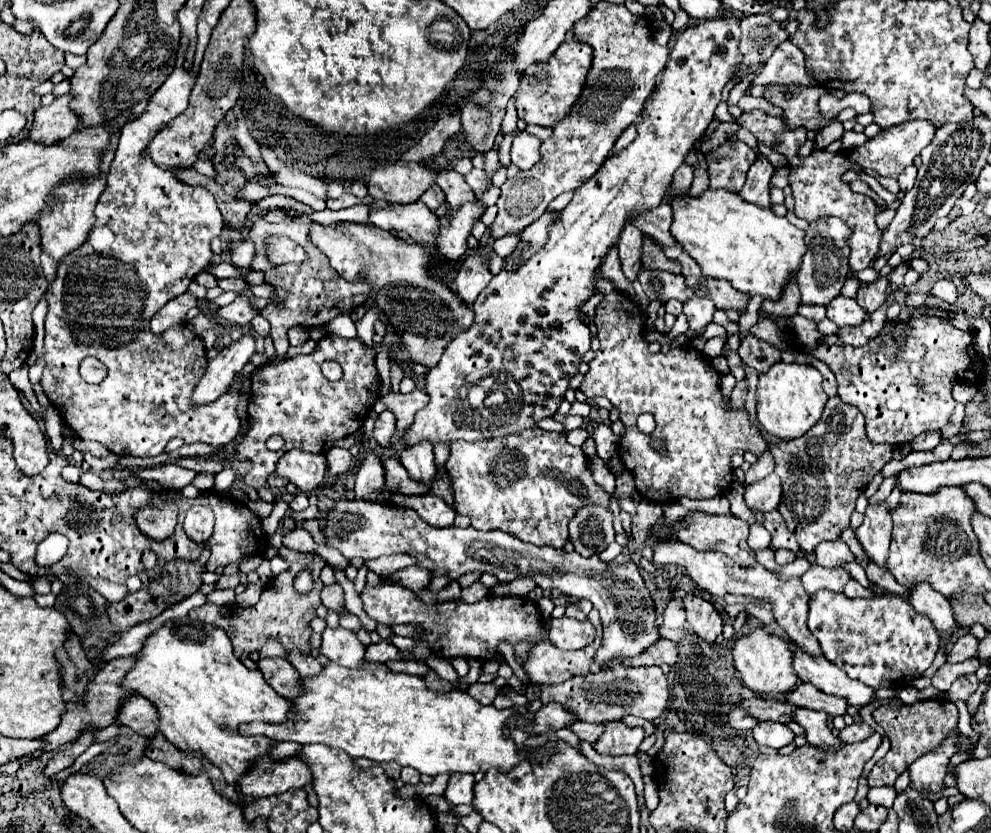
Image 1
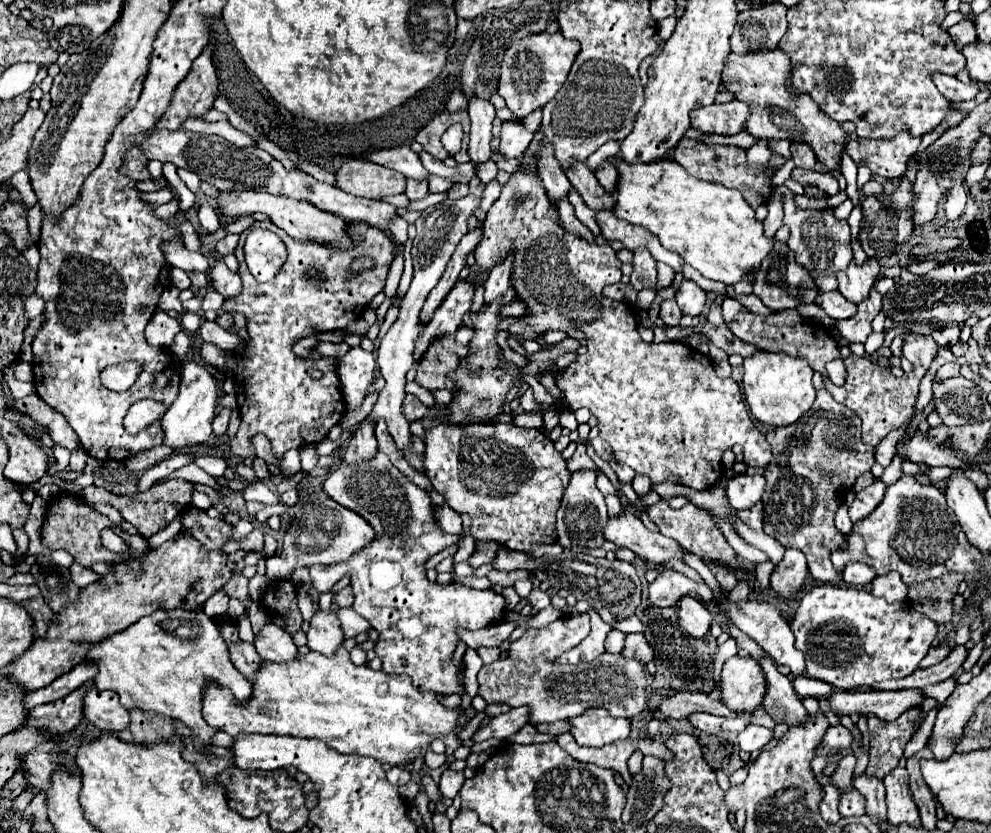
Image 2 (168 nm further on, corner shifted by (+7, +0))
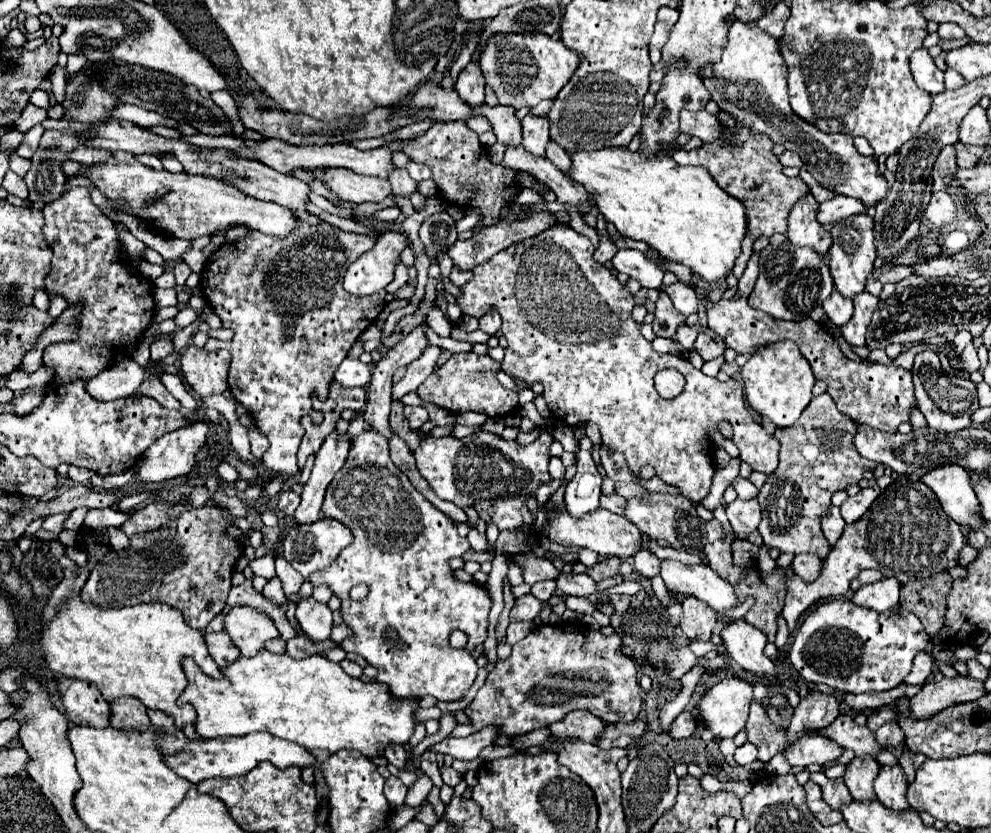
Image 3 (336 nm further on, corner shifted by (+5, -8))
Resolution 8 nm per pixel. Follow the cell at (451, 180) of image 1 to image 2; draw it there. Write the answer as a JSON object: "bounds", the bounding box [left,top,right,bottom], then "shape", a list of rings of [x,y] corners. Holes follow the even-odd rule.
{"bounds":[366,146,430,180],"shape":[[[410,146],[376,150],[376,152],[370,152],[366,158],[370,162],[380,164],[380,166],[402,172],[406,178],[414,178],[414,180],[428,180],[430,178],[430,172],[422,166],[420,156]]]}

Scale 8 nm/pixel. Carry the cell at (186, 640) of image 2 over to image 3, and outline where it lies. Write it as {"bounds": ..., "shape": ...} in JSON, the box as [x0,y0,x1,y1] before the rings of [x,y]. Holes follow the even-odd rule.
{"bounds":[36,596,220,730],"shape":[[[74,596],[66,598],[48,622],[38,618],[36,634],[44,650],[48,670],[68,678],[90,680],[108,702],[120,696],[134,696],[146,708],[170,714],[180,730],[196,718],[190,704],[178,702],[188,684],[180,660],[184,656],[192,656],[204,674],[212,678],[220,676],[218,664],[206,650],[204,634],[190,628],[180,612],[168,604],[100,608],[82,602],[80,596]]]}

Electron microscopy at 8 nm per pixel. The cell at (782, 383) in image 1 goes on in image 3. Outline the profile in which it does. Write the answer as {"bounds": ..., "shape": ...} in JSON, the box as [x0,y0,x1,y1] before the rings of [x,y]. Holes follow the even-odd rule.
{"bounds":[742,340,816,428],"shape":[[[780,340],[772,342],[768,346],[758,348],[750,356],[750,360],[742,366],[742,386],[748,398],[748,404],[762,416],[768,416],[778,428],[792,426],[802,410],[810,404],[812,400],[812,386],[816,382],[808,360],[800,354],[798,346],[790,340]]]}

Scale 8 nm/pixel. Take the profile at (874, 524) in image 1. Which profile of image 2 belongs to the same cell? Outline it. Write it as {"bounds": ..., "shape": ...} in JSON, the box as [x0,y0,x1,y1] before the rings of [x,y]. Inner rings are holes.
{"bounds":[848,480,886,522],"shape":[[[876,480],[874,484],[870,484],[862,492],[858,492],[856,500],[848,506],[848,514],[850,514],[852,522],[858,522],[858,520],[864,520],[866,516],[870,516],[870,512],[874,512],[874,508],[878,508],[878,504],[882,502],[884,492],[886,492],[886,484],[882,480]]]}

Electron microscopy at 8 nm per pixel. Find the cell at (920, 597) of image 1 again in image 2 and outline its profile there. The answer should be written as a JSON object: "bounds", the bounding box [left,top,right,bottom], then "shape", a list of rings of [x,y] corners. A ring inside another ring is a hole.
{"bounds":[870,572,908,602],"shape":[[[898,572],[876,576],[870,586],[872,586],[874,596],[882,596],[888,602],[906,602],[908,600],[908,586],[898,576]]]}

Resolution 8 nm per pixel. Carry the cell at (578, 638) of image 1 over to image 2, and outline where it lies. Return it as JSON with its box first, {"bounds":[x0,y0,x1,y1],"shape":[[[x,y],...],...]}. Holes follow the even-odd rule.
{"bounds":[478,614,648,724],"shape":[[[578,614],[572,618],[558,618],[550,622],[542,630],[528,630],[524,636],[516,642],[510,644],[508,658],[506,660],[496,660],[488,666],[482,666],[478,672],[478,684],[480,690],[478,694],[490,704],[490,702],[506,702],[512,708],[516,706],[530,706],[532,716],[530,724],[540,724],[540,722],[558,722],[558,720],[570,720],[574,716],[580,716],[582,712],[590,708],[606,708],[614,718],[634,718],[646,710],[646,684],[648,684],[648,670],[644,664],[626,660],[622,654],[602,654],[598,660],[592,664],[582,664],[582,666],[556,666],[552,664],[558,656],[576,647],[590,633],[590,618],[588,614]]]}

